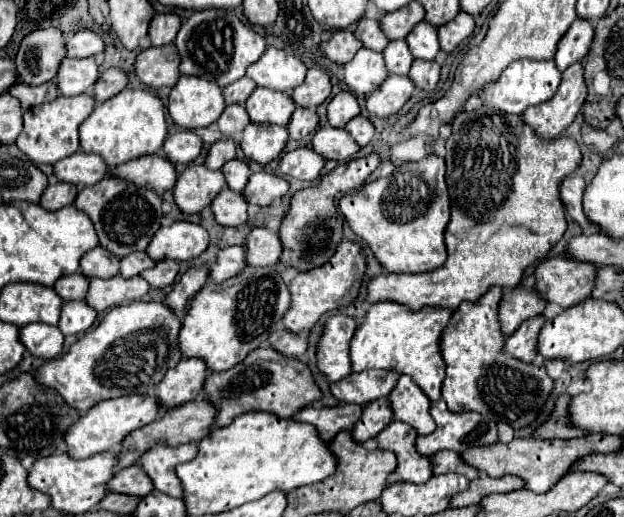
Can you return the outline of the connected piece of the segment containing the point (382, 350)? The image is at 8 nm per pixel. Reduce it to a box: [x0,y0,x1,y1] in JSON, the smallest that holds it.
[349,302,451,402]

